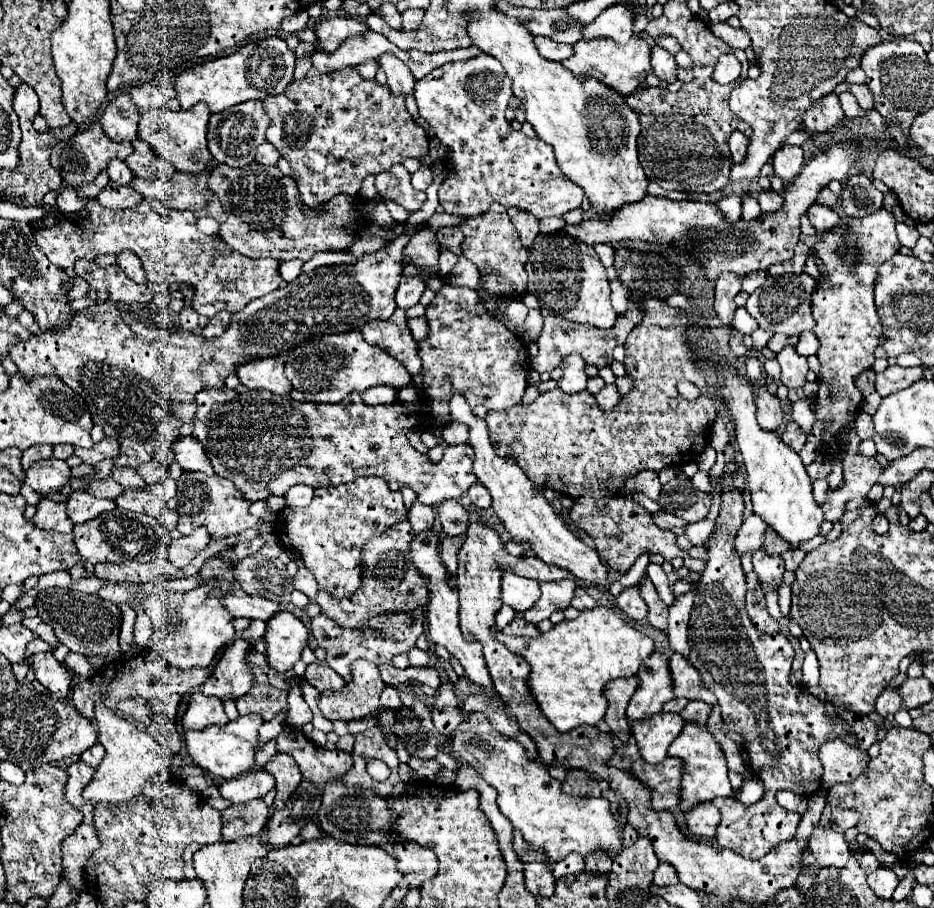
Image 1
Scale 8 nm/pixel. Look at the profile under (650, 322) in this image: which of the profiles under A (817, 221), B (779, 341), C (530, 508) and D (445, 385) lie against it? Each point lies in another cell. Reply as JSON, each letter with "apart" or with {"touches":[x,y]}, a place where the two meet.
{"A":"apart","B":"apart","C":{"touches":[491,442]},"D":{"touches":[505,408]}}

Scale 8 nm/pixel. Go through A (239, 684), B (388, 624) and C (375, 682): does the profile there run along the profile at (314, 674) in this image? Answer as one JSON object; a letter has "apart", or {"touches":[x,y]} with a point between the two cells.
{"A":"apart","B":{"touches":[336,671]},"C":{"touches":[333,690]}}

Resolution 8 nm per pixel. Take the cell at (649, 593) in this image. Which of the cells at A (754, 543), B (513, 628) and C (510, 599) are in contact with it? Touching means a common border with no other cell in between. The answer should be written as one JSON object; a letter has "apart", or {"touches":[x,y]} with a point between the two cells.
{"A":"apart","B":"apart","C":"apart"}

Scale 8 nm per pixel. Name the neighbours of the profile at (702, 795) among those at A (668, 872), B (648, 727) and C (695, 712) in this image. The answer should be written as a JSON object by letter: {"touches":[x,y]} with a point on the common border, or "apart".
{"A":"apart","B":{"touches":[674,739]},"C":{"touches":[696,724]}}

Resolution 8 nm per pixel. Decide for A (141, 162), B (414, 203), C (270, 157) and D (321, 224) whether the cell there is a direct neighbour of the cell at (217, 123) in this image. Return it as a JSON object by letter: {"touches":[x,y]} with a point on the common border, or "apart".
{"A":"apart","B":"apart","C":{"touches":[256,150]},"D":{"touches":[235,166]}}

